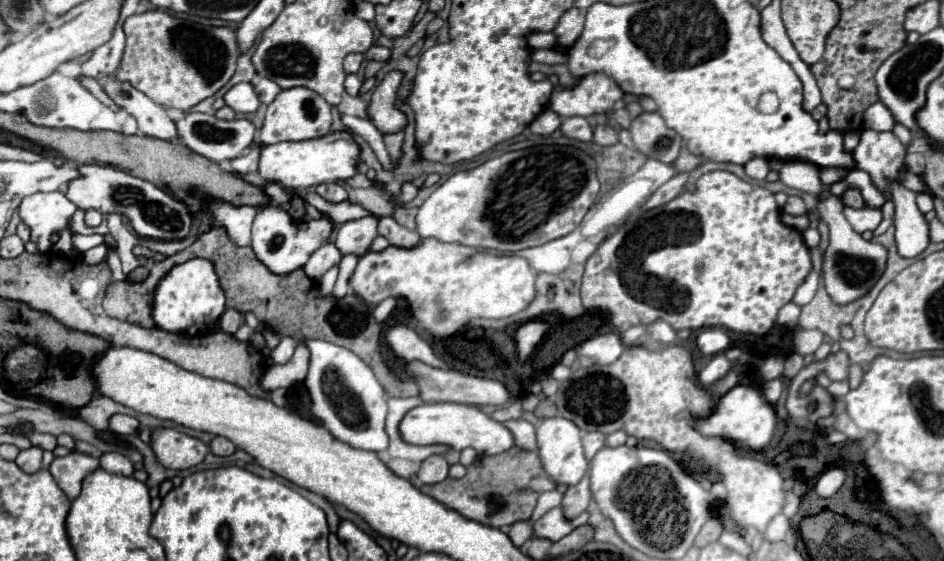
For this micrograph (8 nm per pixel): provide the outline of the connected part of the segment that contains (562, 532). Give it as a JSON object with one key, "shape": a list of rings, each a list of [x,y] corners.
{"shape":[[[552,508],[538,522],[534,522],[534,536],[550,538],[552,542],[556,542],[562,536],[566,536],[572,528],[576,528],[580,524],[586,524],[586,522],[588,522],[588,512],[584,512],[582,516],[578,516],[574,520],[566,520],[560,508]]]}

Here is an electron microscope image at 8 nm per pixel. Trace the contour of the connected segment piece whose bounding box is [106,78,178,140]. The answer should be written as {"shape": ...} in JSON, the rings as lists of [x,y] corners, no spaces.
{"shape":[[[110,78],[106,84],[106,94],[138,120],[138,128],[142,134],[160,140],[178,138],[176,124],[168,116],[168,112],[136,88],[132,88],[128,82],[118,82],[116,78]]]}

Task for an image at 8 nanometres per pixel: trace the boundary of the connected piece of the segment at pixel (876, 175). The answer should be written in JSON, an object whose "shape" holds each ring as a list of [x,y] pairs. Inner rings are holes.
{"shape":[[[868,128],[862,130],[860,144],[852,152],[852,160],[856,160],[856,168],[866,170],[870,174],[870,178],[872,178],[872,184],[876,184],[876,188],[880,188],[880,192],[884,192],[886,198],[884,208],[880,208],[883,221],[873,232],[874,236],[884,233],[893,224],[895,210],[889,187],[892,180],[900,178],[900,172],[904,168],[904,158],[906,158],[906,146],[896,138],[894,132],[874,132],[874,130],[868,130]]]}

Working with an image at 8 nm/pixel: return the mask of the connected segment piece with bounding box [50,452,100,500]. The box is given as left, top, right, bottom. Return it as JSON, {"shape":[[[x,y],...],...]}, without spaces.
{"shape":[[[70,452],[64,458],[54,458],[50,472],[62,488],[62,492],[70,500],[74,500],[76,496],[80,496],[80,484],[84,482],[84,476],[88,476],[88,472],[94,472],[96,468],[100,468],[100,464],[94,456]]]}

